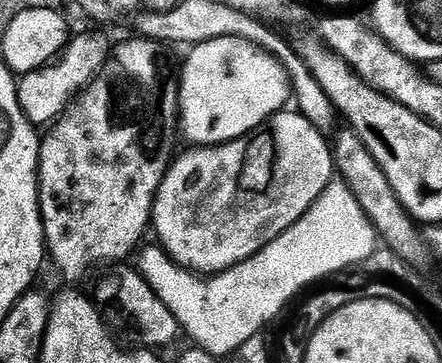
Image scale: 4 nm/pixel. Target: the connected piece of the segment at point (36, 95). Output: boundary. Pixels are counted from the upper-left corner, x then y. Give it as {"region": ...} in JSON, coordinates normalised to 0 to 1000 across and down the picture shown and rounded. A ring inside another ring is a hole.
{"region":[[[226,85],[165,99],[131,171],[52,204],[38,226],[43,287],[75,347],[111,347],[152,309],[161,278],[183,259],[244,179],[253,152],[249,107]]]}

